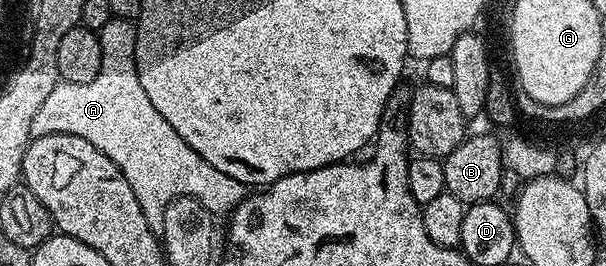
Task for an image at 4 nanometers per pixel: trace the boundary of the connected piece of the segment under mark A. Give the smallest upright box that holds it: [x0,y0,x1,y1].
[30,17,246,233]

